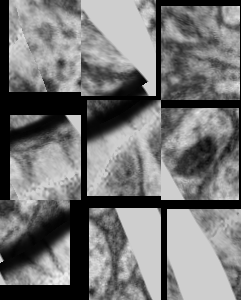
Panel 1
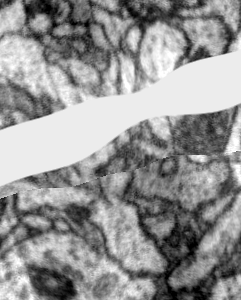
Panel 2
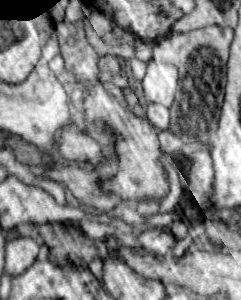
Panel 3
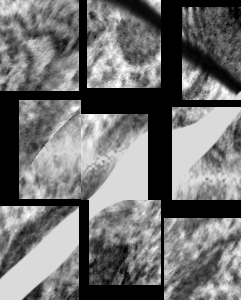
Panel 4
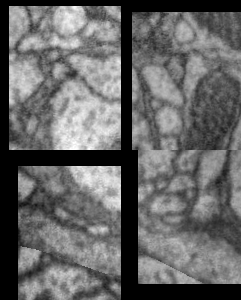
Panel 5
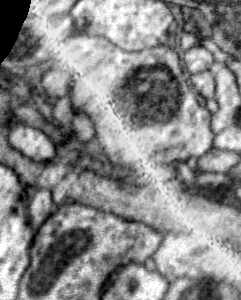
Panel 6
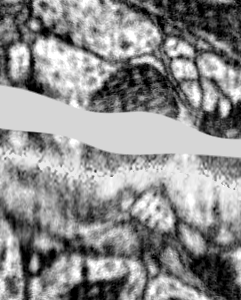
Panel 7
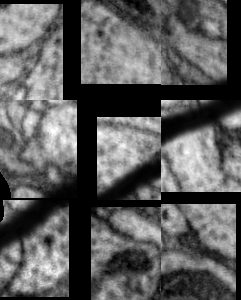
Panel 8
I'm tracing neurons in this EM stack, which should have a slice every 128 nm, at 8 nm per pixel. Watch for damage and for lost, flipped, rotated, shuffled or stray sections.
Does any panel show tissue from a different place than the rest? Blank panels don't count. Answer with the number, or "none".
4

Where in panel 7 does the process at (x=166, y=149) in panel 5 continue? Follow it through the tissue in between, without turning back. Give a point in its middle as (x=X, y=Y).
(x=192, y=90)

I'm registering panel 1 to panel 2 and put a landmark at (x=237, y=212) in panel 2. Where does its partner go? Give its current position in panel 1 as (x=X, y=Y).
(x=215, y=64)

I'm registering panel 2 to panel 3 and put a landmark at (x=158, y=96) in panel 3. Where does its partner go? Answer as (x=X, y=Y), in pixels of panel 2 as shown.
(x=154, y=74)

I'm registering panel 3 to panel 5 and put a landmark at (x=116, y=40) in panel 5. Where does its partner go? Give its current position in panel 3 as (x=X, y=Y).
(x=103, y=19)

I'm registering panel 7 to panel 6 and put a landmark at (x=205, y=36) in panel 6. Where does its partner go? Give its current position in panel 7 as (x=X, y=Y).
(x=189, y=45)

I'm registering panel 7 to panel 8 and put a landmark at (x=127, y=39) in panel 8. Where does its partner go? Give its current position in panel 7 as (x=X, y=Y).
(x=105, y=9)

